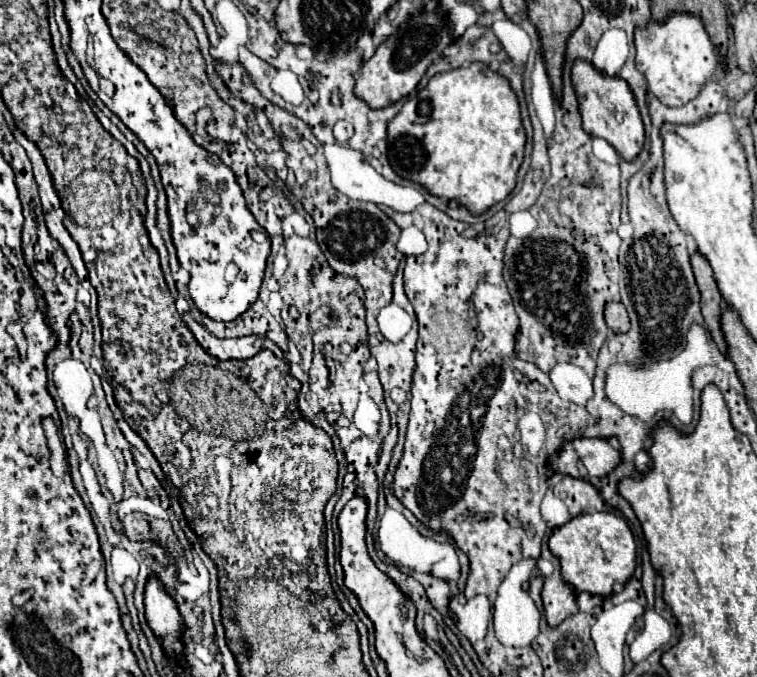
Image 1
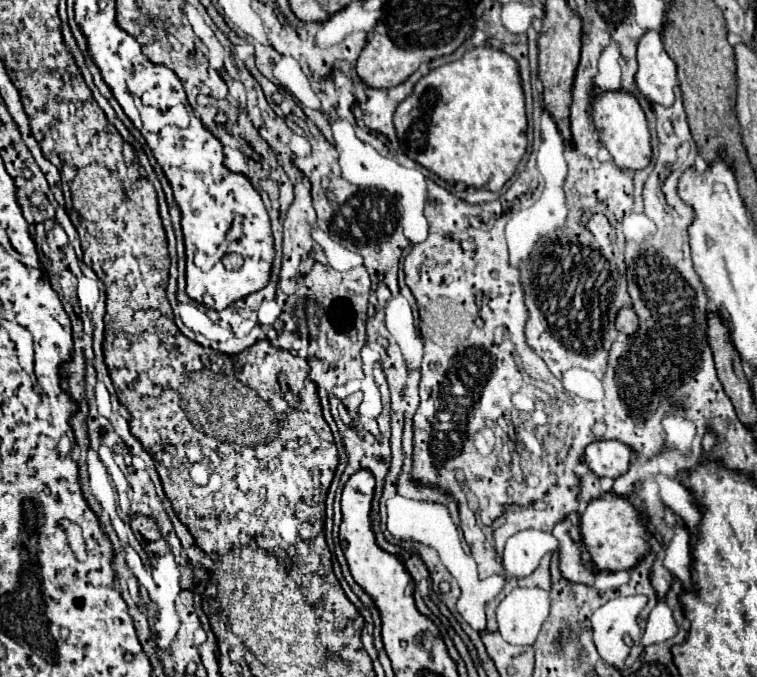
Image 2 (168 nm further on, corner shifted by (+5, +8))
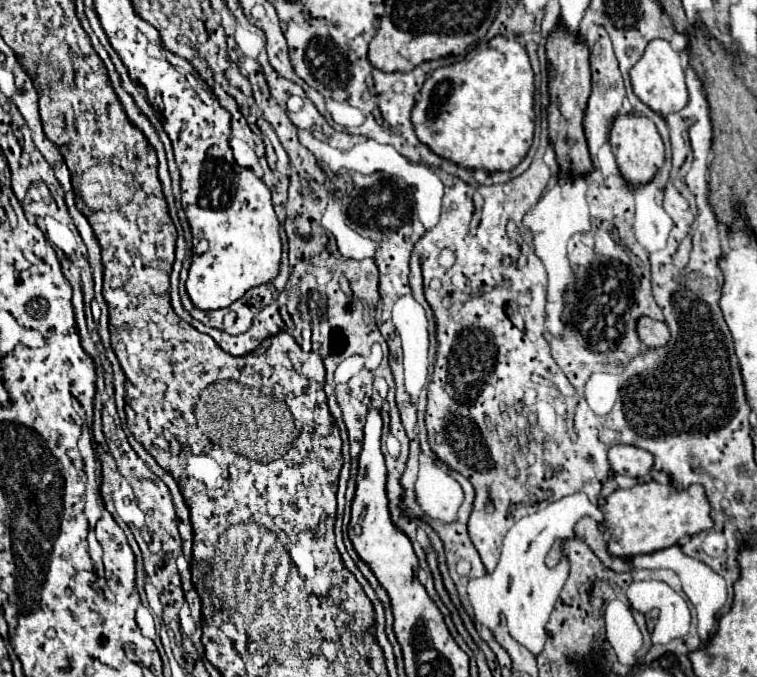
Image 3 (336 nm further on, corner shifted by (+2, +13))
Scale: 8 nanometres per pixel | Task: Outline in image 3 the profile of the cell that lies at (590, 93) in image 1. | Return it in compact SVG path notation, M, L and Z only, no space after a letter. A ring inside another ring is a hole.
M625 115L625 117L615 119L609 143L617 157L619 171L631 187L649 183L655 177L655 173L659 171L659 167L665 163L665 147L663 147L661 135L657 133L655 123L643 115Z

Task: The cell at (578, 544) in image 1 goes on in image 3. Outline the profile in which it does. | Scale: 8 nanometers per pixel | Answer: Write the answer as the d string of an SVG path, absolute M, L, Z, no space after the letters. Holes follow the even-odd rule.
M643 481L643 483L635 485L633 489L627 489L627 491L617 489L613 495L609 495L607 503L603 507L603 515L605 515L605 521L603 521L605 527L613 529L613 537L609 539L609 553L617 555L617 557L635 557L641 553L653 553L663 547L677 545L679 539L683 539L685 535L691 537L691 535L697 535L697 533L713 527L711 505L709 505L703 485L691 485L687 489L679 489L671 483L663 485L657 481Z

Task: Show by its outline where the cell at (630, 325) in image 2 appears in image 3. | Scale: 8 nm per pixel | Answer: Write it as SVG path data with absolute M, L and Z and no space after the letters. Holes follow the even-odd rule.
M641 317L641 319L639 319L637 333L639 333L639 339L641 339L649 349L663 347L663 345L667 343L667 339L671 337L671 335L669 335L669 329L665 327L665 323L653 321L653 319L649 319L649 317Z

